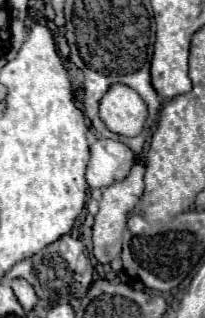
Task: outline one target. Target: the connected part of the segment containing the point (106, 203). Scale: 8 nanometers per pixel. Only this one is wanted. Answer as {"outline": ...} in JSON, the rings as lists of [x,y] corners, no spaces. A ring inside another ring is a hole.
{"outline":[[[134,165],[130,175],[110,187],[102,189],[102,199],[100,199],[100,211],[96,215],[94,227],[92,227],[92,241],[94,241],[94,257],[98,259],[98,263],[110,263],[114,257],[120,255],[122,249],[122,231],[126,227],[126,219],[128,213],[136,207],[138,199],[144,193],[144,167],[142,165]]]}

